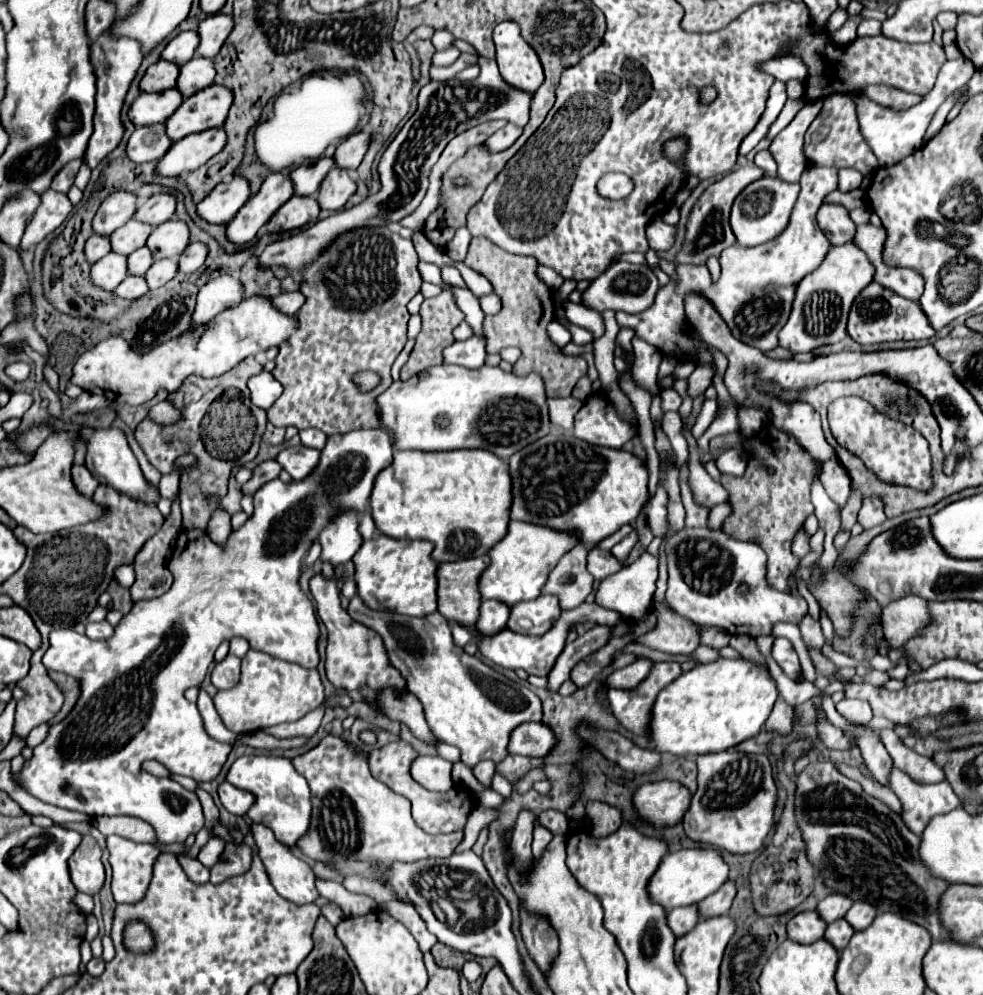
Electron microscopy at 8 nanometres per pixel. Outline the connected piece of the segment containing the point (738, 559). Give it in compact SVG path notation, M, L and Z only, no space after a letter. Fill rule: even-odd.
M682 528L678 534L674 534L668 544L668 590L666 590L666 602L682 616L690 618L696 624L706 626L720 626L722 630L730 634L752 634L752 636L772 636L772 628L778 622L788 624L800 624L800 620L808 614L806 600L796 594L784 594L766 584L766 554L760 546L750 542L738 542L728 538L722 530L710 530L710 528ZM740 582L746 582L750 586L750 592L746 596L736 594L736 588Z

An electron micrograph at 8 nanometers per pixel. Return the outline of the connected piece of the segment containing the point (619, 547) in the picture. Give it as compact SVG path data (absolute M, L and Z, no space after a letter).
M632 532L630 536L626 536L622 542L618 542L618 544L612 548L612 554L614 554L618 560L624 560L624 558L630 554L630 550L634 548L636 542L638 542L638 536L636 536L636 532Z

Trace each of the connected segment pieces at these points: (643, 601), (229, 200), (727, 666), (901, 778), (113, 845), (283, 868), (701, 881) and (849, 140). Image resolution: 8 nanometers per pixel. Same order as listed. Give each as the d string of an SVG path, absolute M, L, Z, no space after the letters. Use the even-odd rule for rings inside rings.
M642 552L640 558L636 558L632 564L628 564L626 568L618 570L616 574L612 574L600 582L600 588L596 592L596 604L618 610L626 620L638 620L652 606L652 596L656 590L657 579L658 560L656 556L652 556L650 552Z
M234 176L230 182L220 182L204 200L198 202L196 212L210 224L224 226L234 218L242 204L250 198L248 180Z
M718 658L716 662L710 664L698 664L692 670L680 674L674 682L670 682L656 698L652 712L650 712L650 742L654 744L656 752L660 754L672 754L678 758L684 758L688 754L702 756L702 754L712 754L712 752L722 752L728 748L738 746L740 742L756 736L766 718L772 712L772 706L778 698L778 688L770 674L756 664L748 660L728 660L728 658Z
M892 766L892 774L888 776L888 788L900 798L904 806L904 822L918 836L932 816L946 814L960 804L960 798L956 798L948 780L938 784L920 784L896 766Z
M111 835L106 838L112 866L112 894L116 902L140 902L150 886L152 866L160 854L154 844L136 844L132 840Z
M252 824L252 832L254 832L256 846L258 846L258 856L262 858L264 866L266 866L266 872L268 872L268 878L270 878L272 886L276 888L276 892L282 898L286 898L288 902L312 904L318 898L318 890L316 890L316 884L314 884L314 874L310 870L310 866L304 860L296 858L284 844L276 842L276 836L266 826Z
M692 848L680 850L674 854L666 854L658 866L658 872L648 880L648 896L654 904L660 904L664 910L672 910L678 906L698 904L706 896L714 894L728 878L728 866L720 858L714 848Z
M836 94L828 96L822 102L822 110L816 120L810 124L804 136L804 156L812 166L832 166L832 168L856 168L864 174L870 174L878 168L878 160L864 136L860 134L856 106L852 96Z

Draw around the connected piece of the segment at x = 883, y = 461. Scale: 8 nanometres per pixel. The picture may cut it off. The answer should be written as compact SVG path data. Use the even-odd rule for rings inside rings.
M838 398L828 408L828 422L836 440L860 456L870 472L874 472L884 482L904 484L920 490L932 486L930 478L930 452L922 452L922 446L928 448L928 442L912 426L904 426L898 418L892 418L862 398Z

